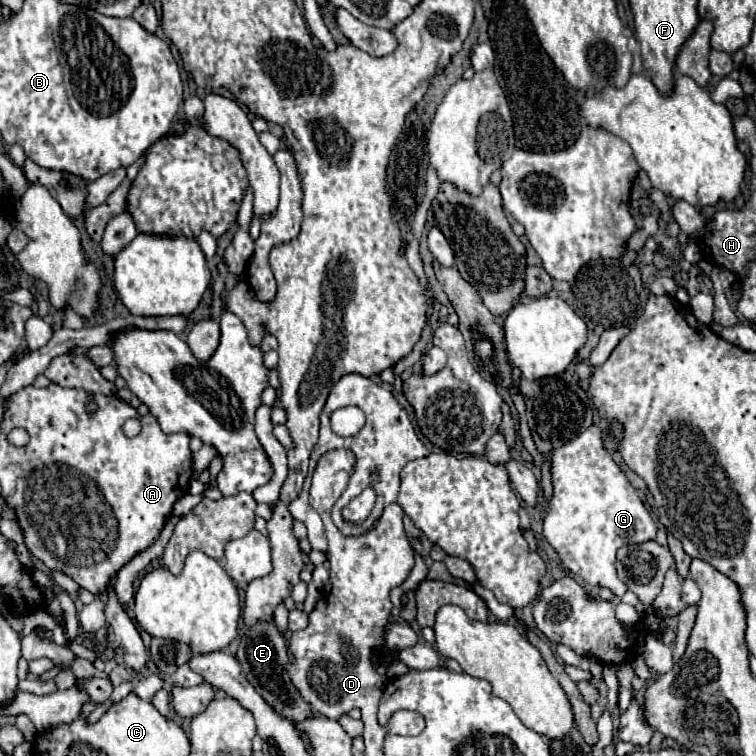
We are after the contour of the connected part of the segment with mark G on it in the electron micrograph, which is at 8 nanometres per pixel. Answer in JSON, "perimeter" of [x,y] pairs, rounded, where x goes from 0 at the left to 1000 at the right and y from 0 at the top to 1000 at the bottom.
{"perimeter":[[[790,561],[779,563],[769,577],[753,582],[742,593],[731,595],[729,603],[729,627],[731,627],[731,659],[729,672],[718,690],[718,709],[737,728],[745,749],[758,759],[769,762],[779,775],[803,775],[813,788],[824,788],[829,775],[816,765],[813,757],[813,730],[827,720],[866,714],[869,696],[845,661],[840,646],[832,640],[821,619],[811,611],[806,598],[798,593],[798,571]]]}

